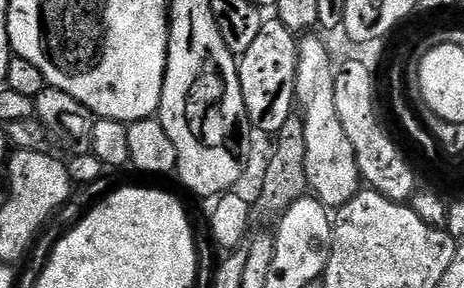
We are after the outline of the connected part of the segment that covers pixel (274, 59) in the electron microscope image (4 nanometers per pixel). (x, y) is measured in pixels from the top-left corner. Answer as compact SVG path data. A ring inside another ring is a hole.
M268 18L261 25L261 33L257 33L253 45L249 45L249 49L245 49L245 53L238 56L237 62L247 123L257 130L276 134L285 121L290 119L297 103L295 78L299 64L299 44L296 36L278 18Z

